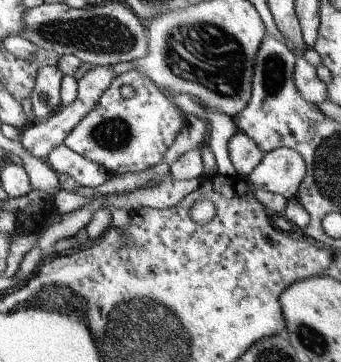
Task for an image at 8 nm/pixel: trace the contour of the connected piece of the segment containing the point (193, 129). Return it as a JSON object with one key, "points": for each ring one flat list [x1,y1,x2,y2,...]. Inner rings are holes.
{"points":[[185,114,186,124,180,128,180,134,176,136,174,144,168,148,164,154,161,162,170,166,174,160,178,160,184,152,188,150,198,149,198,144,204,140,206,136,206,127,208,125,206,120,196,118,194,114]]}

